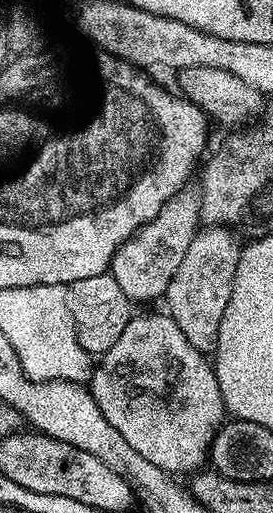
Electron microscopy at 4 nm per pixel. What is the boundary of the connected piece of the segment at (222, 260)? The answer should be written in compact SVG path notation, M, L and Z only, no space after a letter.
M204 226L199 229L167 287L166 314L177 321L177 329L185 333L189 345L202 353L214 352L221 317L225 317L225 305L229 305L229 297L233 293L241 250L241 243L235 238L236 232L225 227Z

